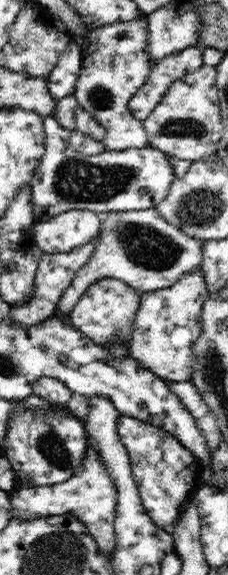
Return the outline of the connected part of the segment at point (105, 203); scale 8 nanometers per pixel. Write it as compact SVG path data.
M53 114L44 118L44 133L45 150L29 184L32 186L34 212L38 216L38 222L77 209L108 214L156 209L165 200L172 183L176 180L173 169L176 160L165 151L147 146L127 150L105 150L93 156L83 155L70 145L70 131L65 130Z

